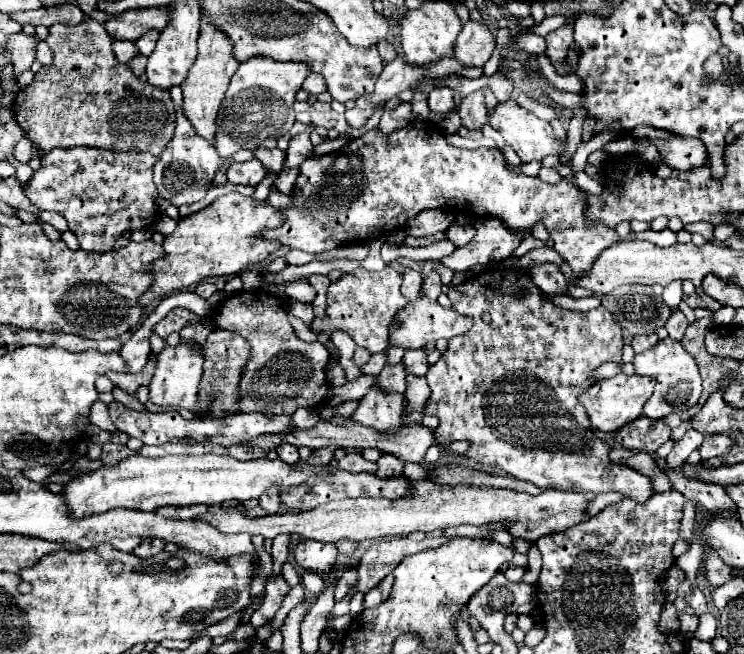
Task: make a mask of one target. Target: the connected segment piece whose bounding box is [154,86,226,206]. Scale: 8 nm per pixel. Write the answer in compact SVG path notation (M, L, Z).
M174 86L170 90L174 108L176 108L176 132L174 138L168 142L166 150L160 156L160 162L154 166L154 184L158 188L158 194L164 196L166 200L170 200L170 204L174 206L182 206L182 204L194 204L198 200L202 200L216 176L216 172L226 164L216 148L206 142L204 138L196 136L196 130L192 130L192 124L188 124L188 118L180 112L180 100L182 100L182 90L180 86Z

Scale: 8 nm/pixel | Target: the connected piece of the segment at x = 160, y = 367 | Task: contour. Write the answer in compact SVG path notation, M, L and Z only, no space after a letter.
M180 344L176 348L166 346L160 354L158 354L158 364L152 376L152 382L148 386L150 390L150 402L154 404L162 404L166 408L174 406L174 408L186 408L190 412L194 412L198 416L198 384L202 378L202 356L188 348L186 344Z

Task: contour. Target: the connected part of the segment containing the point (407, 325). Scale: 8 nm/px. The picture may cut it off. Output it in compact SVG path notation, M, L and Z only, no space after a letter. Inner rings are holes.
M418 298L416 302L406 304L394 316L394 322L396 322L396 326L390 326L390 346L400 346L404 350L426 348L428 344L432 344L440 338L450 340L458 334L468 332L468 328L472 328L472 320L468 316L462 316L452 308L442 308L438 302L432 302L428 298Z

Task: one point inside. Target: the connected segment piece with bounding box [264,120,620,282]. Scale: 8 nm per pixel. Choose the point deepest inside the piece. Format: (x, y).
(385, 181)

